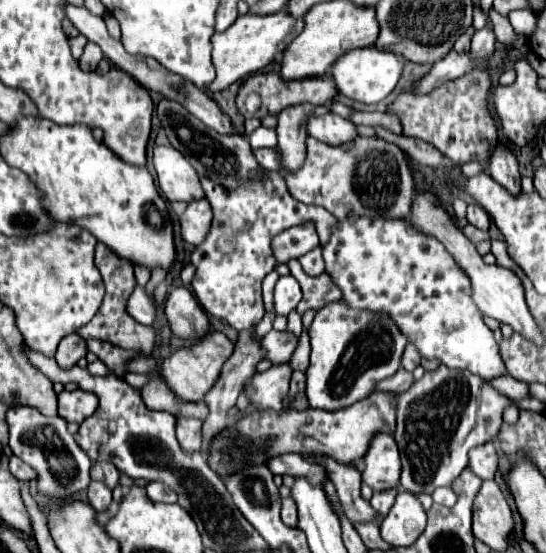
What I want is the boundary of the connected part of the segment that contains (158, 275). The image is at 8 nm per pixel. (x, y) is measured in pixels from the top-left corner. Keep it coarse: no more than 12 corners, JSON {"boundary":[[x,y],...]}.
{"boundary":[[152,269],[146,291],[154,293],[154,287],[166,279],[166,269]]}

